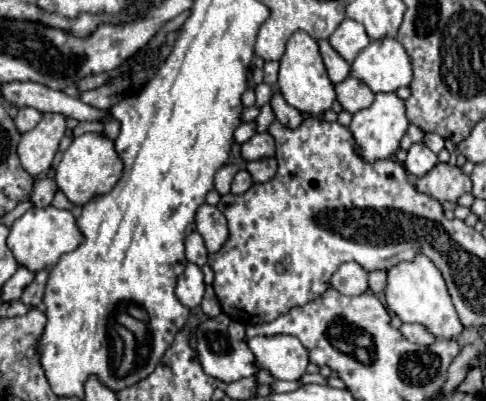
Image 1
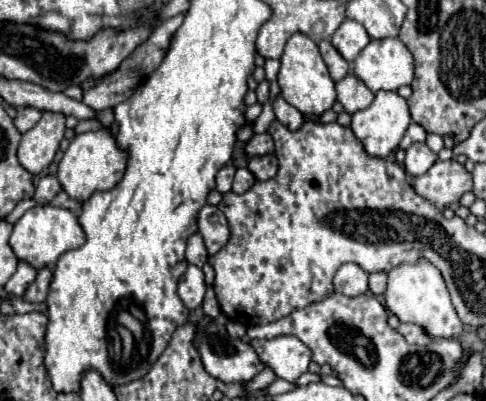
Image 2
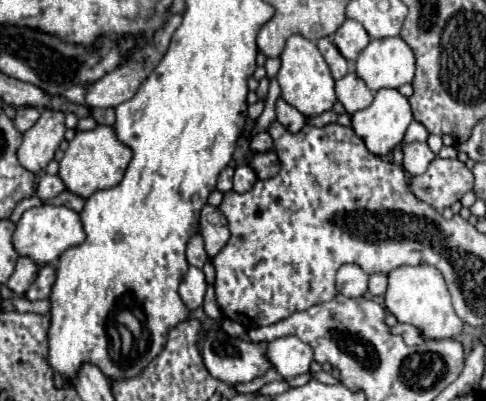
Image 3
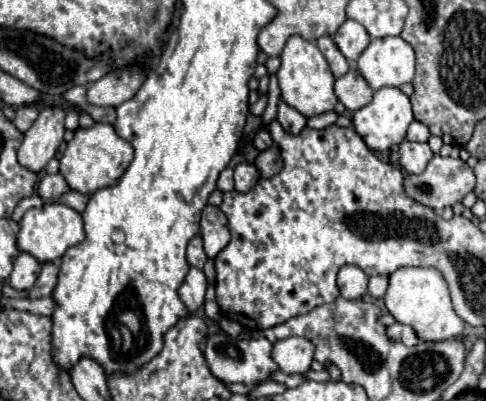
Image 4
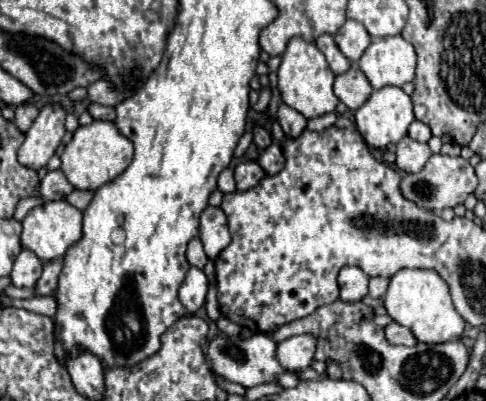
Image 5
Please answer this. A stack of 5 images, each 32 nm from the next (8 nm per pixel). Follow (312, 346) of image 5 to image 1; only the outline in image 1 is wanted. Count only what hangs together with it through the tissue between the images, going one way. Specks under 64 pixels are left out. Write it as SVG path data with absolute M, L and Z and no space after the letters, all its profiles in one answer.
M254 336L248 348L256 358L256 368L268 370L276 380L300 380L308 366L308 350L296 336Z

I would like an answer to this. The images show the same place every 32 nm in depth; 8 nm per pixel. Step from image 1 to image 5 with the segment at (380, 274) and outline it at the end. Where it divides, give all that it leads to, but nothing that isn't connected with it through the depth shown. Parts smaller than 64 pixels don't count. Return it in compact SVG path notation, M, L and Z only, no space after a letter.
M376 276L376 278L370 278L370 292L368 292L368 294L370 294L372 298L384 298L386 288L388 288L388 280Z

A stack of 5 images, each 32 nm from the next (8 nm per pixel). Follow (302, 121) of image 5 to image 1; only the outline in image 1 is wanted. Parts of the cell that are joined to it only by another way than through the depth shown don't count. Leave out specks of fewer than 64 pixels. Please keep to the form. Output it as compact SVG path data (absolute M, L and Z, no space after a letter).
M274 92L274 94L272 94L270 106L272 106L276 118L278 118L284 126L288 126L288 128L298 128L298 126L300 126L302 114L300 114L294 106L290 106L290 104L282 98L280 92Z

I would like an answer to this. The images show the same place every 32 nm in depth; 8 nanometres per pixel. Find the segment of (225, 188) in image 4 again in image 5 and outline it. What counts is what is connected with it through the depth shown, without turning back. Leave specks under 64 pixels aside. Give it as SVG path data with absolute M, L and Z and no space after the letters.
M226 168L226 170L220 174L220 178L218 178L218 188L220 188L224 194L228 194L228 192L236 192L234 174L232 174L230 168Z

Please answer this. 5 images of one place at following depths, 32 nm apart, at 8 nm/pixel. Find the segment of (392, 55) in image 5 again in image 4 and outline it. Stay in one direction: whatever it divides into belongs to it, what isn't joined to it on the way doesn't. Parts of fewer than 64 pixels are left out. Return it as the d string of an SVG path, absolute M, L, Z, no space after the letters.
M388 36L378 38L368 44L368 48L358 58L358 72L368 82L372 90L380 90L384 86L402 86L406 82L412 82L414 78L414 50L408 42L404 42L400 36Z

